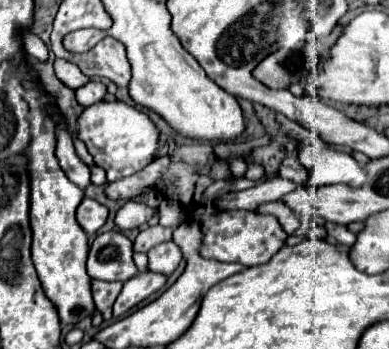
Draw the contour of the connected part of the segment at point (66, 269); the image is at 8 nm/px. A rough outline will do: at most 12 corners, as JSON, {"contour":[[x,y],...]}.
{"contour":[[29,85],[31,255],[63,325],[91,317],[83,191]]}

